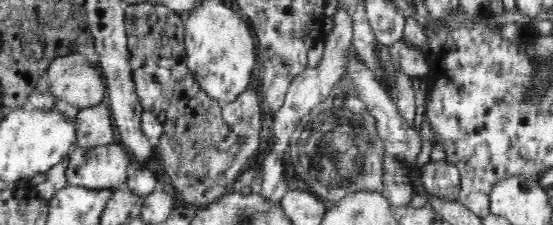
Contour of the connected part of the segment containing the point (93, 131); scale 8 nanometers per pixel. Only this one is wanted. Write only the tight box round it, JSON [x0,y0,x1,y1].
[73,104,115,148]

